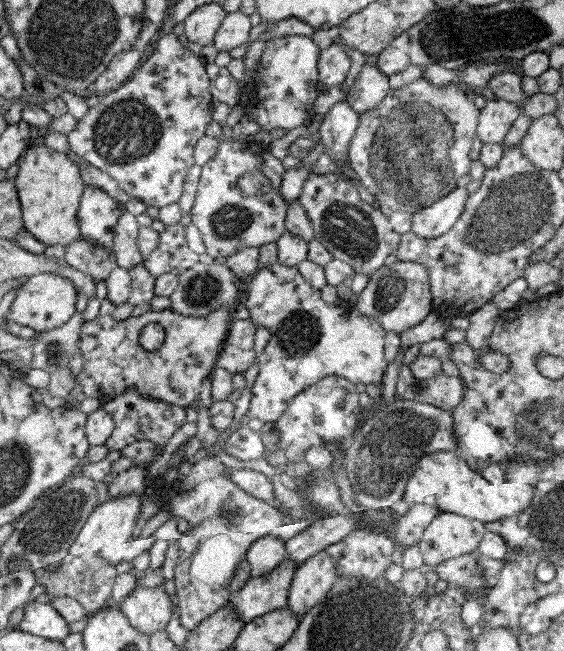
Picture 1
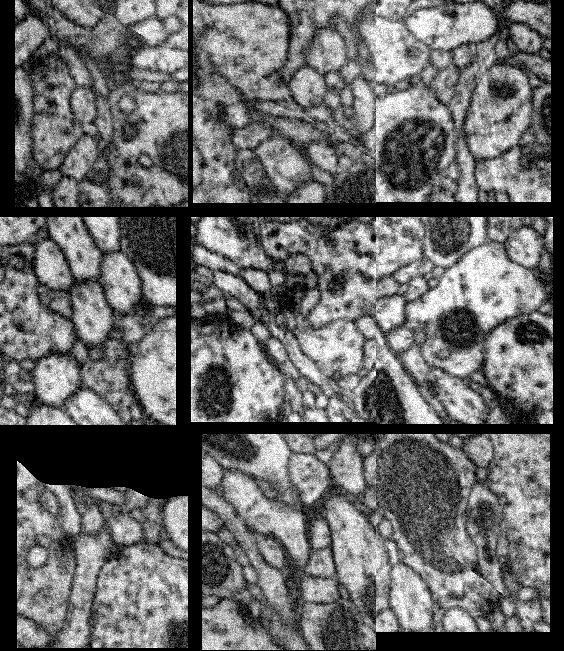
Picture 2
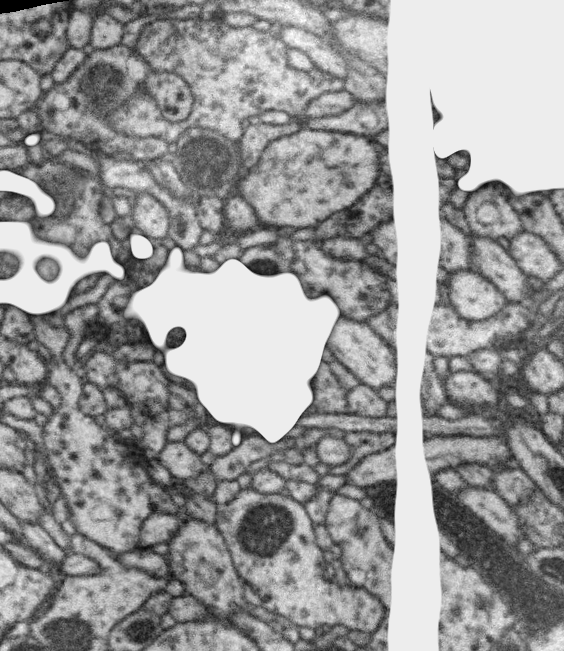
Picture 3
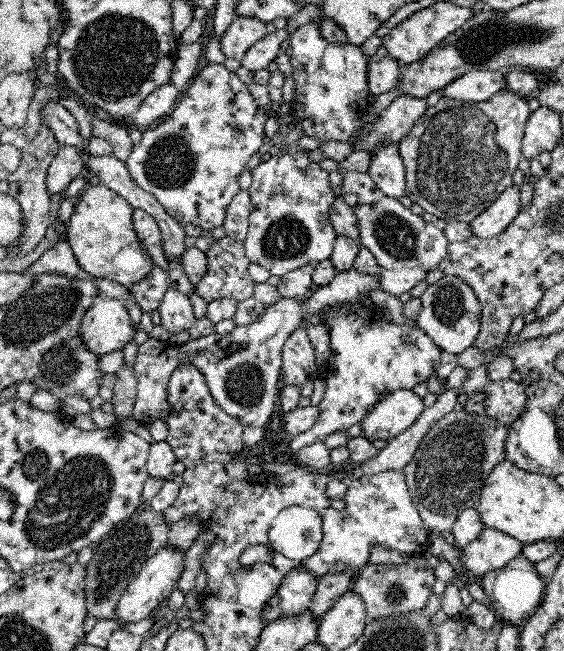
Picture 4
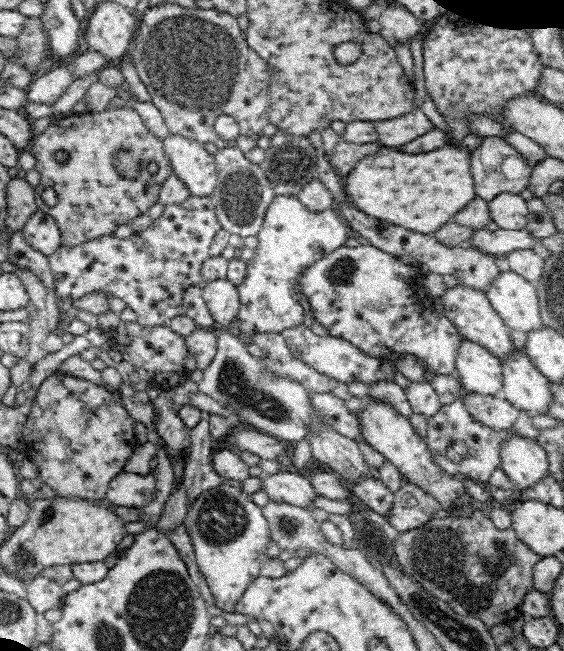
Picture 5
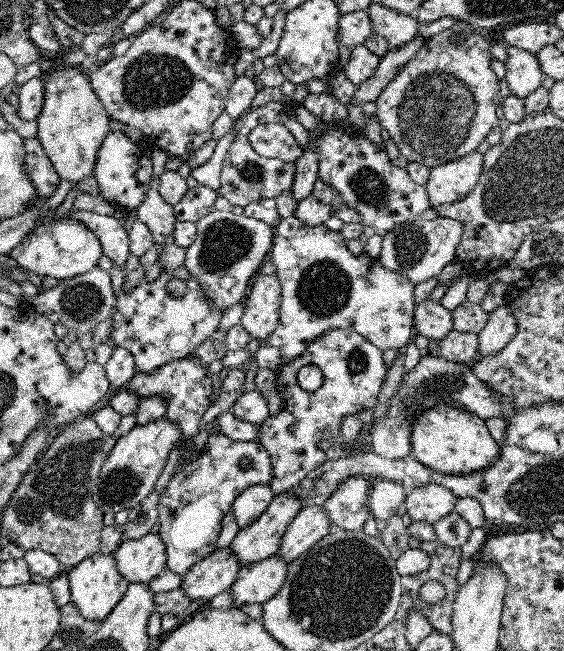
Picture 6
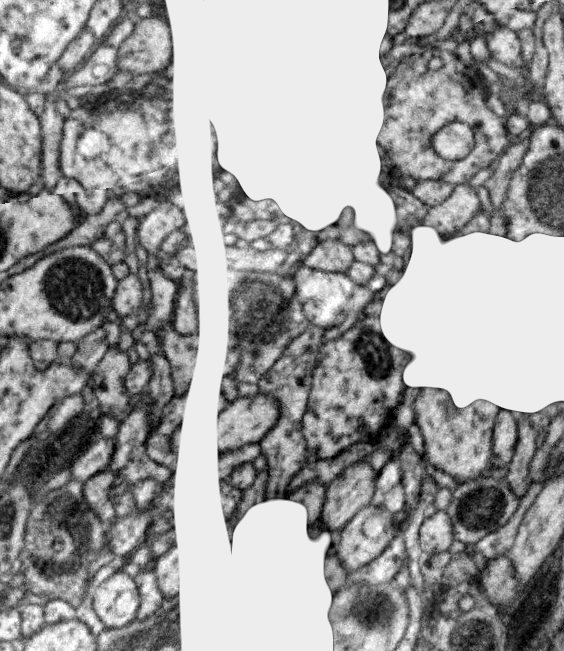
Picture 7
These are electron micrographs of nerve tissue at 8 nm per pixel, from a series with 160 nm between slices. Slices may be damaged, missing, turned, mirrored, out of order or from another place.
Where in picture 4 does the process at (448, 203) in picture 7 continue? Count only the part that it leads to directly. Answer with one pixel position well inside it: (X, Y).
(496, 218)

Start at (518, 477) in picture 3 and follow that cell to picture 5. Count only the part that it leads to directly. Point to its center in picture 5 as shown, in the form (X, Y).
(410, 509)

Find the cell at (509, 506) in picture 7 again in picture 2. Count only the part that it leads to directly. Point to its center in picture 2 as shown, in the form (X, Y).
(326, 54)

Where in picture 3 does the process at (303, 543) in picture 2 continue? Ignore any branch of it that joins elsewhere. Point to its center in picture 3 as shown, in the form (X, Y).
(487, 505)

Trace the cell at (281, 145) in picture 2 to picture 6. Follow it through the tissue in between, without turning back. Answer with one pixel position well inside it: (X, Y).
(347, 508)

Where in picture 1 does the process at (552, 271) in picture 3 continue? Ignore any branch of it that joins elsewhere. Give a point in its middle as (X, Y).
(260, 638)

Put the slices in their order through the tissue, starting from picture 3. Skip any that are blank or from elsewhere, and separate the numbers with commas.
3, 7, 5, 2, 6, 1, 4

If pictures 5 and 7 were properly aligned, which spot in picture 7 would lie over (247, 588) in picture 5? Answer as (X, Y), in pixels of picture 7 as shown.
(9, 324)

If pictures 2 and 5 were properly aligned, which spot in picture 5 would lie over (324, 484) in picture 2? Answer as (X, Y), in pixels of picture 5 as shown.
(365, 414)

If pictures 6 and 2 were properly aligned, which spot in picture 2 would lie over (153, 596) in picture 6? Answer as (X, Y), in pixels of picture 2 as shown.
(98, 403)

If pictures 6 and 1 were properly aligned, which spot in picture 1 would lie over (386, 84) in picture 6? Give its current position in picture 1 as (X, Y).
(357, 125)

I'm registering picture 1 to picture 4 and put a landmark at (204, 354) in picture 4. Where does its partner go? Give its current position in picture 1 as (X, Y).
(147, 331)

